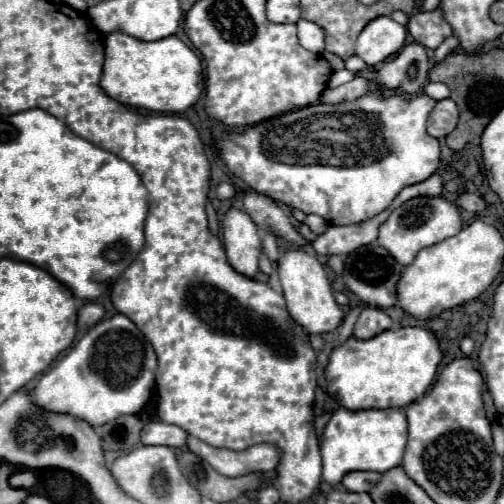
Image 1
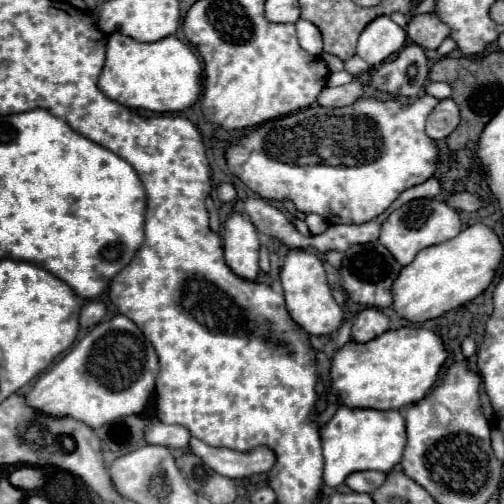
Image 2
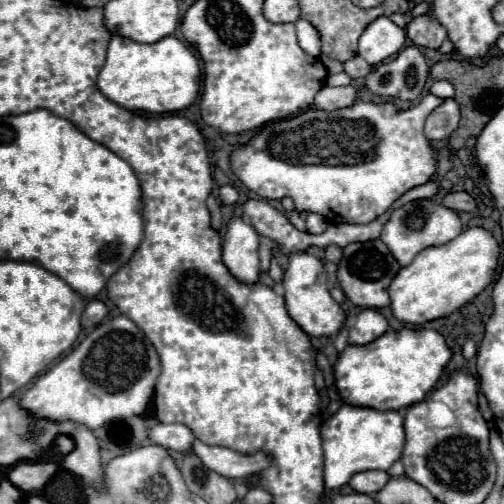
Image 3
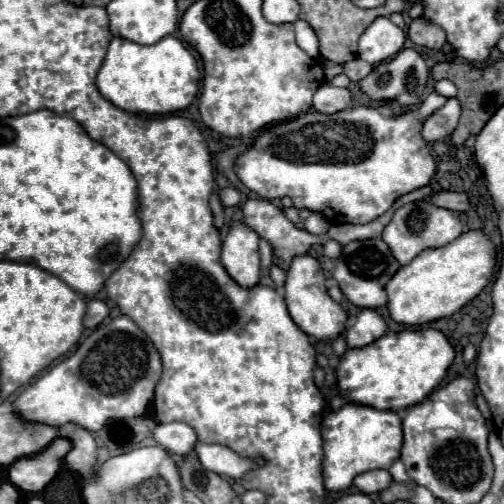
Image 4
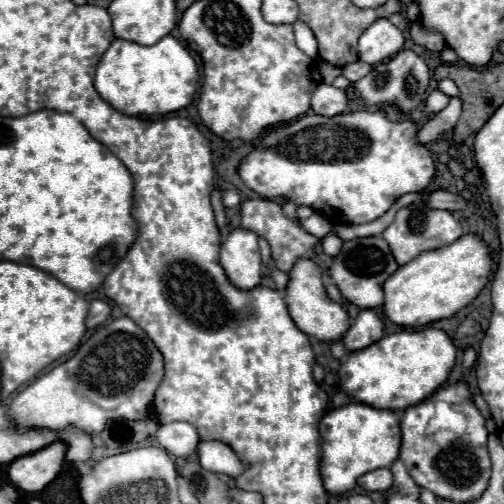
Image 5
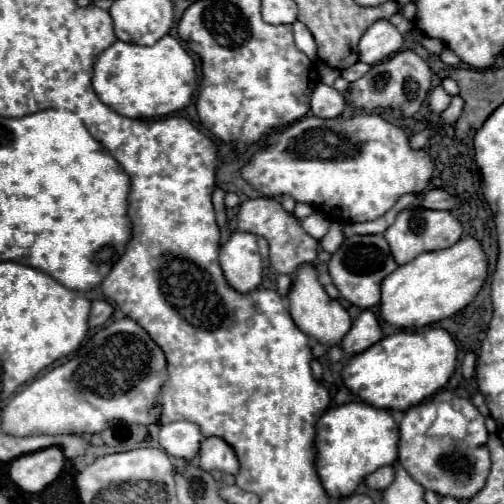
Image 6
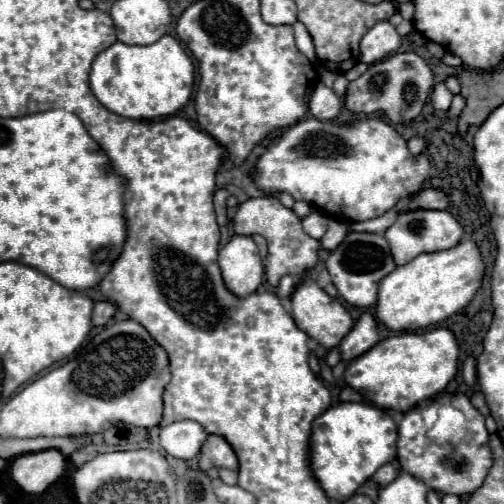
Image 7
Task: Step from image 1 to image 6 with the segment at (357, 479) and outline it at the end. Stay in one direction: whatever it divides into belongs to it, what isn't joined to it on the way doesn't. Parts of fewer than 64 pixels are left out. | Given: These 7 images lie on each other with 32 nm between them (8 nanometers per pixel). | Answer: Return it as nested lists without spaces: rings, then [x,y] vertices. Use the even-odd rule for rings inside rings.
[[[382,466],[376,472],[372,472],[370,476],[366,476],[366,484],[370,488],[384,490],[384,488],[388,488],[388,484],[392,484],[392,472],[394,472],[392,466]]]

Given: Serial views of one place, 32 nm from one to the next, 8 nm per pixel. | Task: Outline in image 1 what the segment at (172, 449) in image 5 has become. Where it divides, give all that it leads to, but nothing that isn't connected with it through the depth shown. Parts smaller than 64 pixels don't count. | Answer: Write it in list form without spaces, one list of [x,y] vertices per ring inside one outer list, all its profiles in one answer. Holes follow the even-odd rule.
[[[148,422],[142,430],[144,444],[162,444],[170,448],[184,448],[188,440],[188,432],[174,424],[164,422]]]

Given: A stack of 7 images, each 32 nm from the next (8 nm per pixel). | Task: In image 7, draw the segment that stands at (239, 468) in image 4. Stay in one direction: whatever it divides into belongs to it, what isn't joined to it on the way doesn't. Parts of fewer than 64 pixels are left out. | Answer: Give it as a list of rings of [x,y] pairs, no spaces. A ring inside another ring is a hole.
[[[208,436],[200,456],[200,468],[208,470],[210,466],[224,466],[224,468],[238,468],[238,458],[232,446],[222,436]]]

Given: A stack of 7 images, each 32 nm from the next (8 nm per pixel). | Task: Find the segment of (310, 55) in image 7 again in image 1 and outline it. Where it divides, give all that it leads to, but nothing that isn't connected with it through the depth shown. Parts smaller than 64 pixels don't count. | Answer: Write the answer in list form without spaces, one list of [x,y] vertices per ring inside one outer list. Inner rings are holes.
[[[298,20],[296,26],[298,26],[300,44],[314,54],[322,54],[324,52],[324,32],[322,32],[322,28],[318,24],[310,22],[310,20]]]

